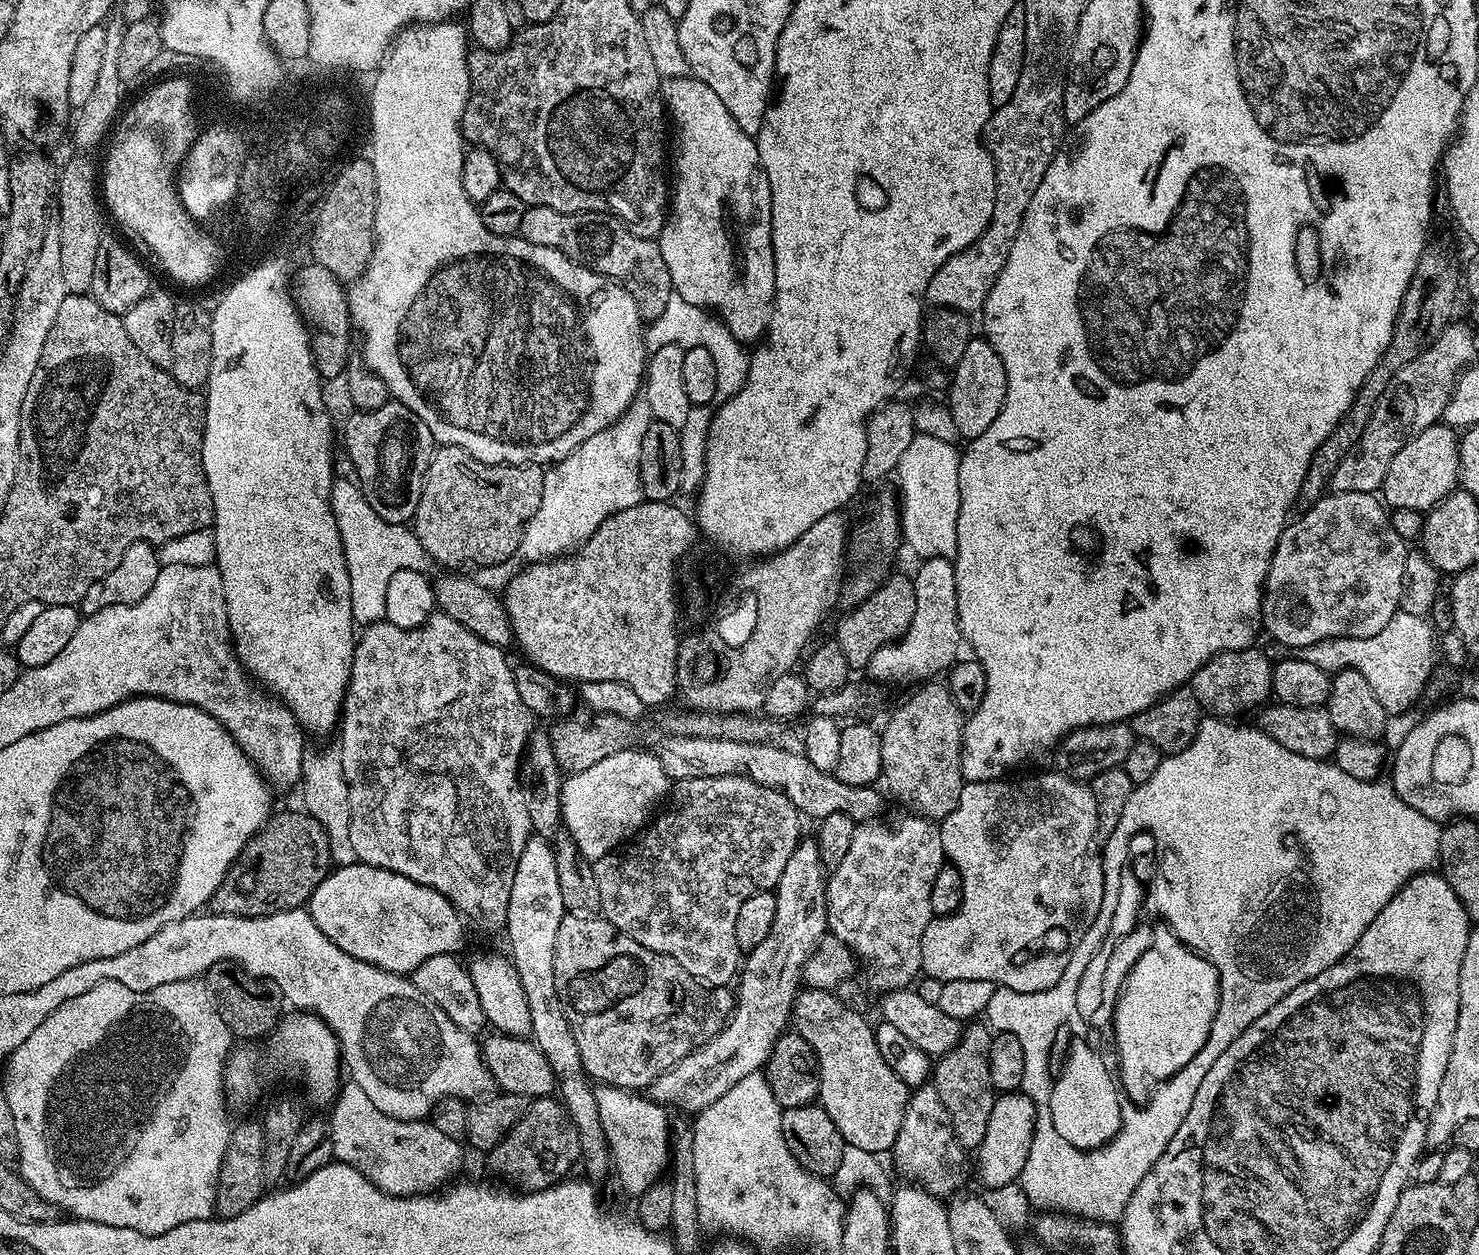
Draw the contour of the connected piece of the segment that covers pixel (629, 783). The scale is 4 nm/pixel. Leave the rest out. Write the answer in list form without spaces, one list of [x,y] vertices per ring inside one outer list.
[[[627,748],[618,754],[610,754],[610,758],[602,758],[602,762],[590,766],[590,770],[571,773],[561,783],[562,814],[560,818],[563,831],[570,834],[570,838],[586,859],[597,860],[606,854],[617,851],[625,842],[631,841],[634,834],[639,833],[653,819],[654,813],[657,811],[656,803],[660,799],[663,801],[669,792],[668,775],[655,751]]]

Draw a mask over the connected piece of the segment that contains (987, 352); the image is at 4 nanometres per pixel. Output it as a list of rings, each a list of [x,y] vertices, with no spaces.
[[[974,338],[970,346],[966,346],[962,358],[951,369],[947,392],[946,407],[953,416],[958,436],[970,441],[978,438],[978,434],[986,434],[986,426],[998,418],[1006,398],[1006,370],[1002,366],[1002,358],[998,358],[998,350],[994,350],[990,341]]]

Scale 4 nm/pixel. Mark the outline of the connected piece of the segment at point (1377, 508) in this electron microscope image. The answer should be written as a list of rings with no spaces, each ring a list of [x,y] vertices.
[[[1333,492],[1320,497],[1315,504],[1307,509],[1305,516],[1300,516],[1291,521],[1280,536],[1278,546],[1272,555],[1270,570],[1268,571],[1268,583],[1264,590],[1264,619],[1262,628],[1269,632],[1280,644],[1288,648],[1299,650],[1304,647],[1314,646],[1315,643],[1326,639],[1341,639],[1343,636],[1350,638],[1366,638],[1376,635],[1382,630],[1400,608],[1400,597],[1404,594],[1404,575],[1406,574],[1406,562],[1410,555],[1409,541],[1403,540],[1394,530],[1389,513],[1382,503],[1379,495],[1371,492]]]

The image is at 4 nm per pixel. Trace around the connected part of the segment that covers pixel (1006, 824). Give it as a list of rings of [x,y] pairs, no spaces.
[[[1059,770],[1051,771],[1052,772],[1044,772],[1041,776],[1028,776],[1025,780],[1001,778],[998,780],[987,780],[986,782],[965,783],[962,794],[958,794],[958,806],[954,806],[954,810],[950,810],[950,814],[946,814],[946,818],[939,821],[938,825],[942,834],[942,850],[944,851],[947,863],[951,865],[951,867],[953,864],[953,866],[956,867],[957,874],[960,875],[958,895],[962,898],[962,906],[954,914],[933,918],[926,926],[926,934],[922,934],[922,962],[920,963],[924,976],[929,976],[941,982],[945,980],[957,980],[958,978],[979,978],[982,982],[994,982],[1001,988],[1009,988],[1010,990],[1018,990],[1019,992],[1041,992],[1042,990],[1050,990],[1050,986],[1054,986],[1058,982],[1058,978],[1062,978],[1062,970],[1066,970],[1066,962],[1070,962],[1070,953],[1078,946],[1078,942],[1082,942],[1082,938],[1086,934],[1088,927],[1094,922],[1094,918],[1098,918],[1098,910],[1102,906],[1102,894],[1104,893],[1104,862],[1101,853],[1098,851],[1096,825],[1099,824],[1100,819],[1098,818],[1098,810],[1096,809],[1091,787],[1089,787],[1087,783],[1073,780],[1072,777],[1064,775],[1064,773]]]

